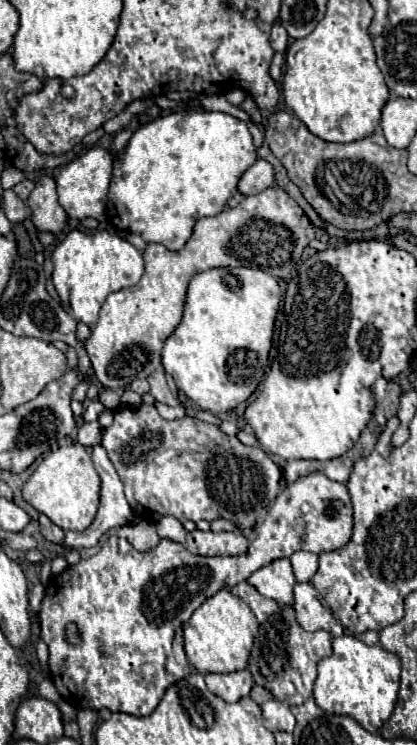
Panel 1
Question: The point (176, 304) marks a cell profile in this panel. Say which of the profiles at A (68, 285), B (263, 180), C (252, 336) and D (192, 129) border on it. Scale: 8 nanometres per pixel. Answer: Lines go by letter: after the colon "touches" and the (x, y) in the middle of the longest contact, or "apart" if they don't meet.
A: touches (121, 288)
B: touches (260, 192)
C: touches (187, 287)
D: touches (187, 239)

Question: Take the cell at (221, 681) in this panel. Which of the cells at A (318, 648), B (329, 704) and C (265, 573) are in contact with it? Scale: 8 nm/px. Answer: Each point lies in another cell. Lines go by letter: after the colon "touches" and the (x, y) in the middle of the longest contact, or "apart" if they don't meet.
A: touches (252, 675)
B: apart
C: apart

